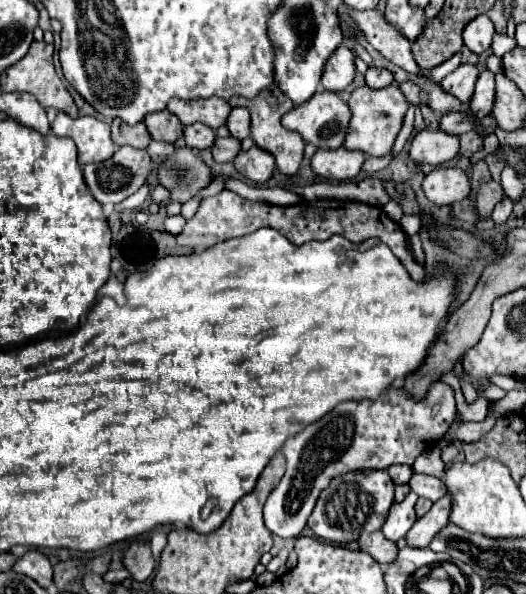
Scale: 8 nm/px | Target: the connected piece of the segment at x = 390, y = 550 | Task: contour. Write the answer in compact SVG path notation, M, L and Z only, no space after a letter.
M380 531L374 533L362 533L362 537L358 539L360 551L366 551L370 557L374 557L374 561L378 561L380 565L388 565L396 559L398 555L398 547L396 543L388 541L386 537L382 537Z

